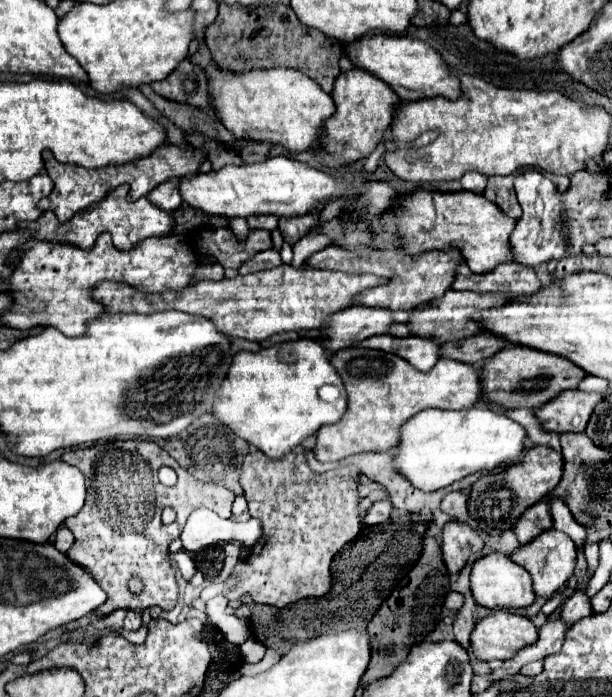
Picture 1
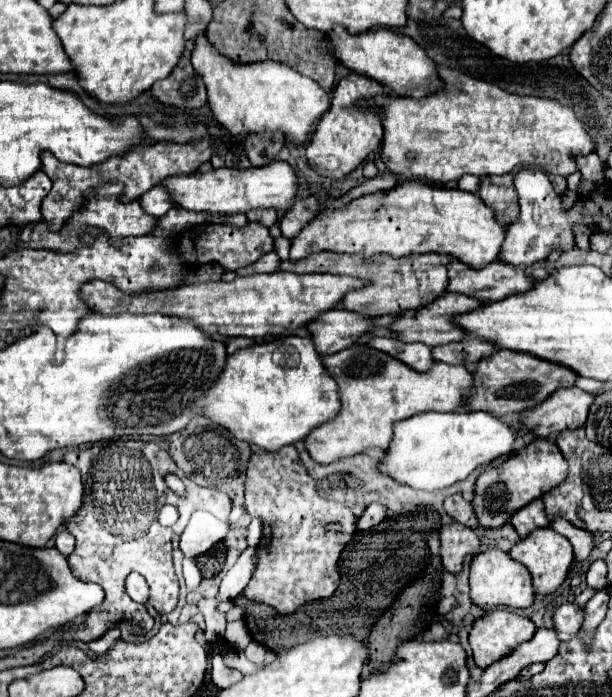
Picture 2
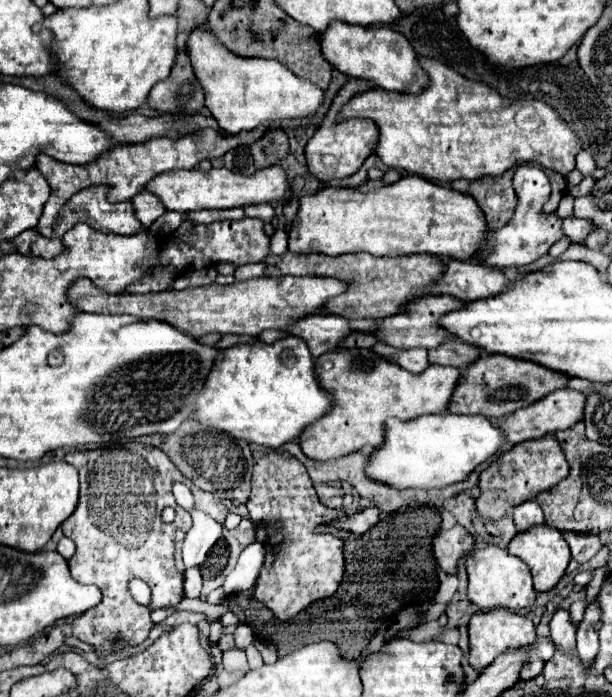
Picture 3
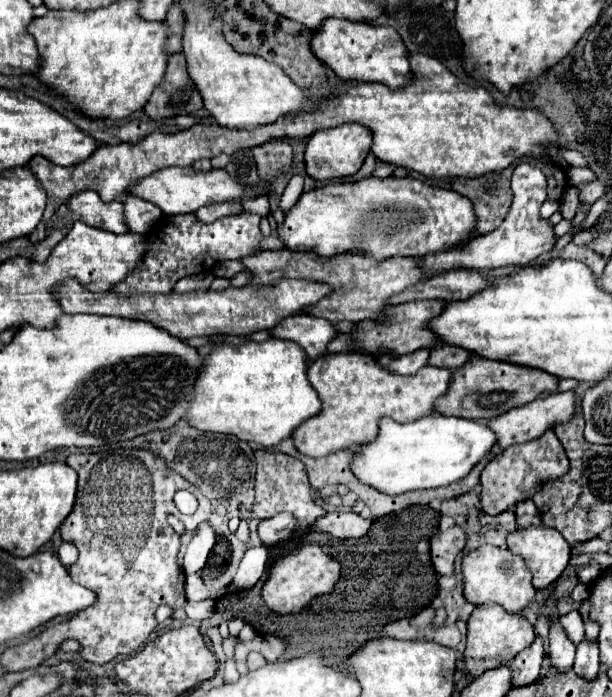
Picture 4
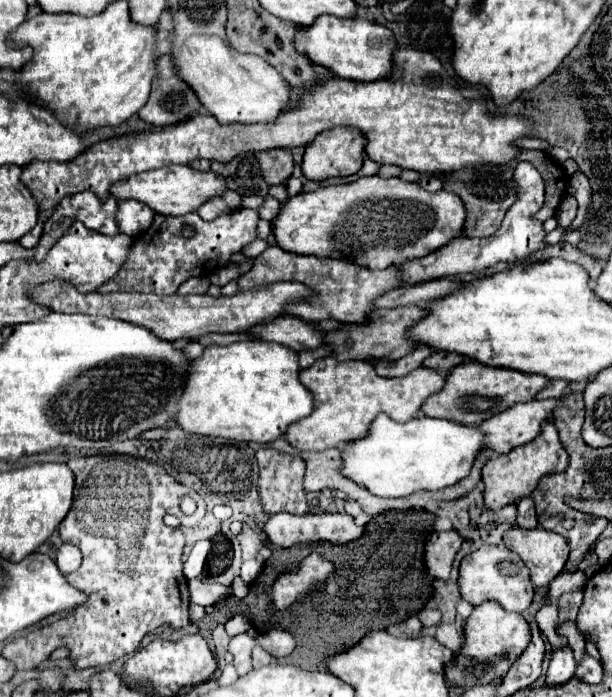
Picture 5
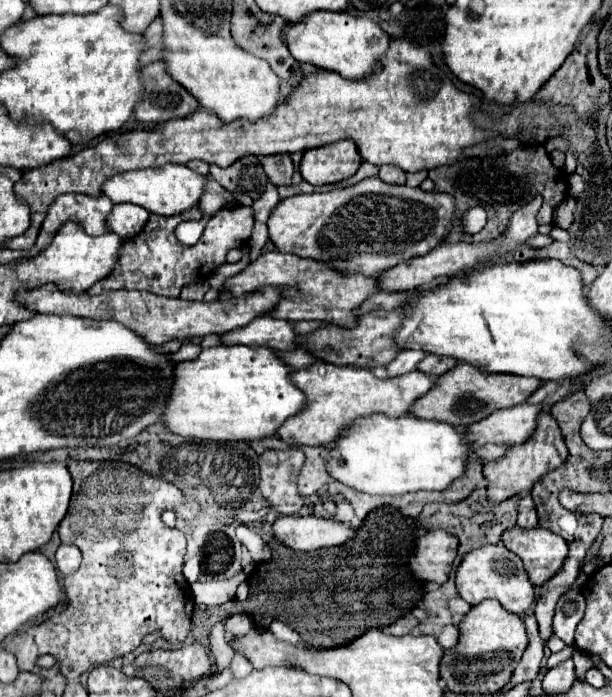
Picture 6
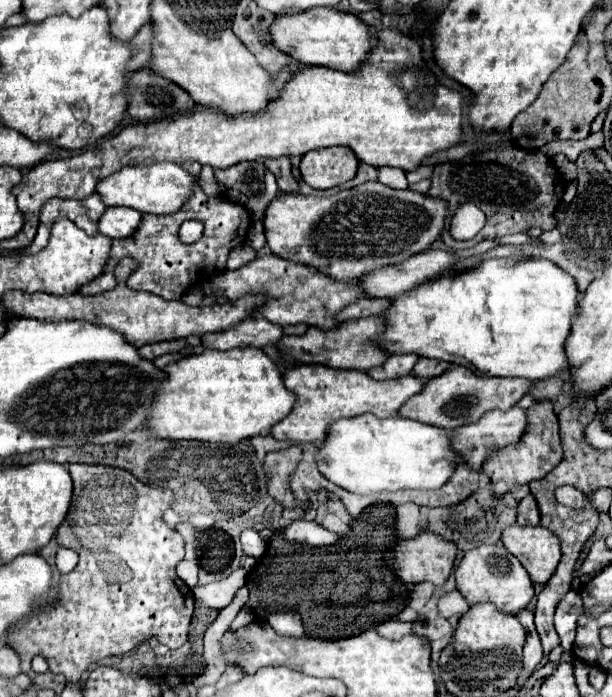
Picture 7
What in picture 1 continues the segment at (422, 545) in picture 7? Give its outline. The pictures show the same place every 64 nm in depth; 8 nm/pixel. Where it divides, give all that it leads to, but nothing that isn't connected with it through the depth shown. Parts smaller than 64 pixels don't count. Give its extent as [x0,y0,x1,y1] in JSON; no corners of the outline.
[442,522,484,574]

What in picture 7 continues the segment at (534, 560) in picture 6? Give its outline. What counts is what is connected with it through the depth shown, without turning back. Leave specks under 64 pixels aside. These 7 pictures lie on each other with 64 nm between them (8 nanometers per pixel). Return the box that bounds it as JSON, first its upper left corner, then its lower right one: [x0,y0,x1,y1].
[502,524,560,584]

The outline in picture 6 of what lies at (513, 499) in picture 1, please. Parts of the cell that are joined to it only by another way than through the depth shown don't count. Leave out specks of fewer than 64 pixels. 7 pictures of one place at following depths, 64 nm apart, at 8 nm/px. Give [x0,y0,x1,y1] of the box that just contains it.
[484,412,568,504]

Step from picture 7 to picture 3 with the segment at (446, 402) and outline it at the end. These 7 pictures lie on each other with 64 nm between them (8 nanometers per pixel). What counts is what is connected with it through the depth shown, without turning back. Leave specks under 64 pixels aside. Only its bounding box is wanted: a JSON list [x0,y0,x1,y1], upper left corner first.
[448,354,568,420]

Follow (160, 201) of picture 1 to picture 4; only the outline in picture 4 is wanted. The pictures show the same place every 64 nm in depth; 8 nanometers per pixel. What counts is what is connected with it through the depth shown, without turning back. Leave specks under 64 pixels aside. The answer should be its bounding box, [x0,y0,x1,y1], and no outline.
[122,196,162,234]

